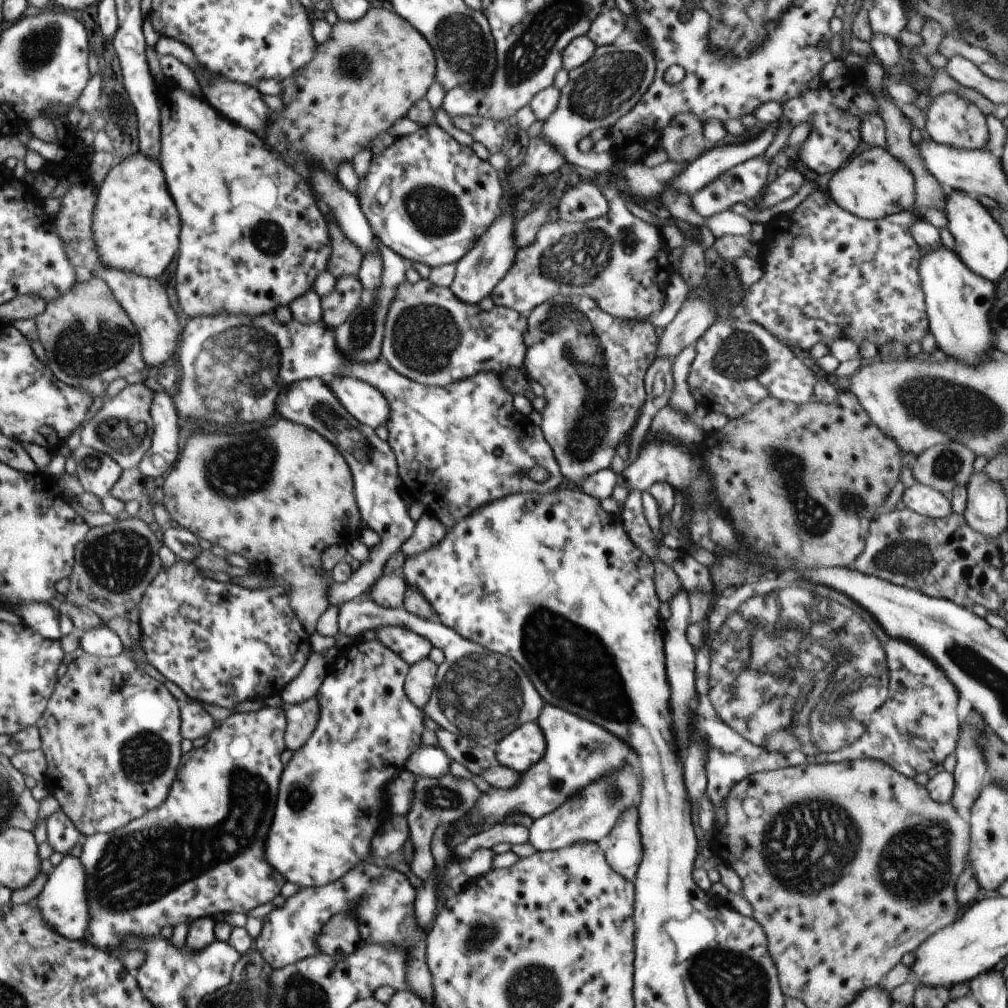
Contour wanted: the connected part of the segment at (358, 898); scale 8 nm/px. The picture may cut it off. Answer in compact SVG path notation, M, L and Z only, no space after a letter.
M370 860L359 864L342 878L321 887L299 889L281 908L275 906L263 919L261 934L255 938L257 951L273 969L313 957L322 953L317 938L323 926L332 916L350 912L355 915L363 943L394 945L407 953L406 982L426 1005L433 1006L433 980L425 955L427 932L415 917L416 889L404 873L394 868L380 868Z

